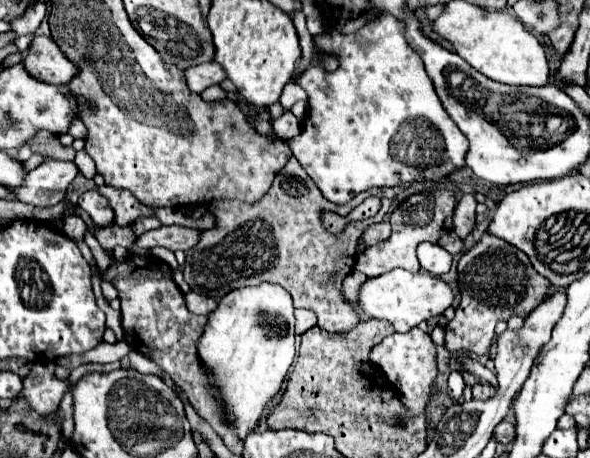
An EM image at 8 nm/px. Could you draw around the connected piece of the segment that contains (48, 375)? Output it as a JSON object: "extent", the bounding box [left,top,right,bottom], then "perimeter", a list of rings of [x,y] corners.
{"extent":[22,363,68,415],"perimeter":[[[36,363],[24,377],[22,395],[36,413],[48,415],[58,409],[66,389],[68,381],[60,381],[54,377],[54,363]]]}

